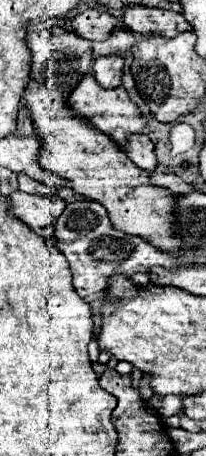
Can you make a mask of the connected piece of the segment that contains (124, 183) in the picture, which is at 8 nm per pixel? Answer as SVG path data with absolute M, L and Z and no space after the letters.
M55 27L55 35L51 35L51 31L29 33L27 43L33 53L33 63L31 81L25 87L23 99L25 107L31 111L35 129L45 137L45 147L41 151L43 165L63 179L69 179L79 195L101 203L109 211L109 219L117 231L149 239L159 251L179 251L181 239L175 237L175 195L169 189L155 187L151 183L151 173L131 163L131 159L119 151L119 145L109 141L105 133L93 129L85 119L77 117L65 101L73 87L89 73L93 43L61 27Z

